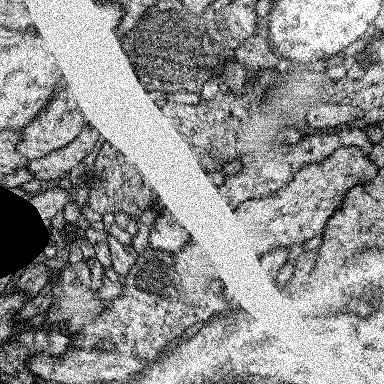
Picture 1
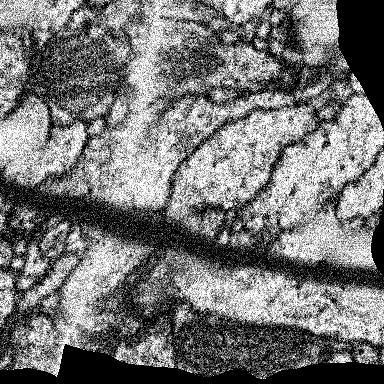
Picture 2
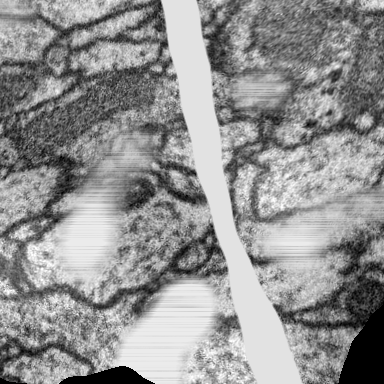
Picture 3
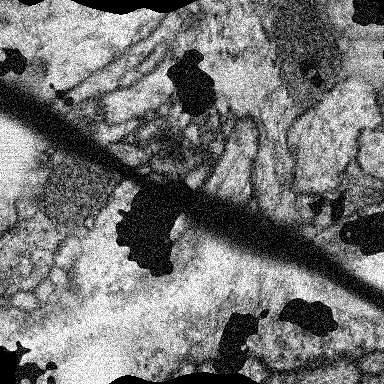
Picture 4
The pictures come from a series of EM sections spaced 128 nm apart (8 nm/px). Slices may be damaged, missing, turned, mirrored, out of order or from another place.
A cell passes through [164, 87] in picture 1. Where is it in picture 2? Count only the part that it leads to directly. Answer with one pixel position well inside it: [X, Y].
[79, 74]

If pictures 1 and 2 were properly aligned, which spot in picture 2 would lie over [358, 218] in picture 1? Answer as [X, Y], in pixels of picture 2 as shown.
[279, 197]

